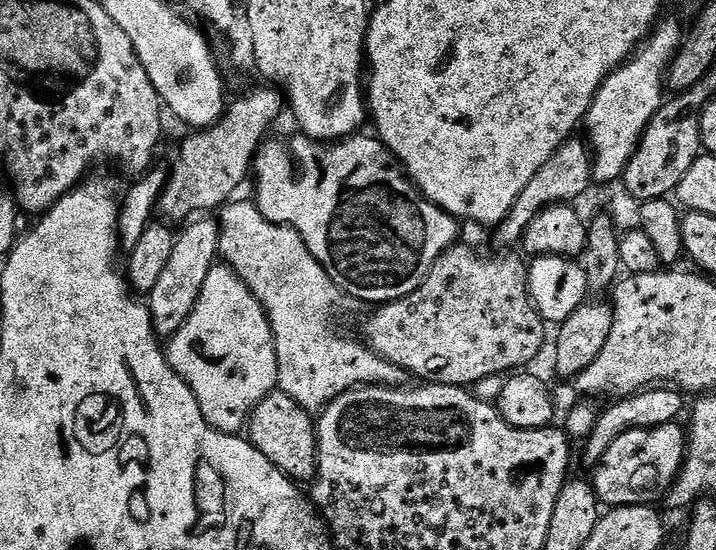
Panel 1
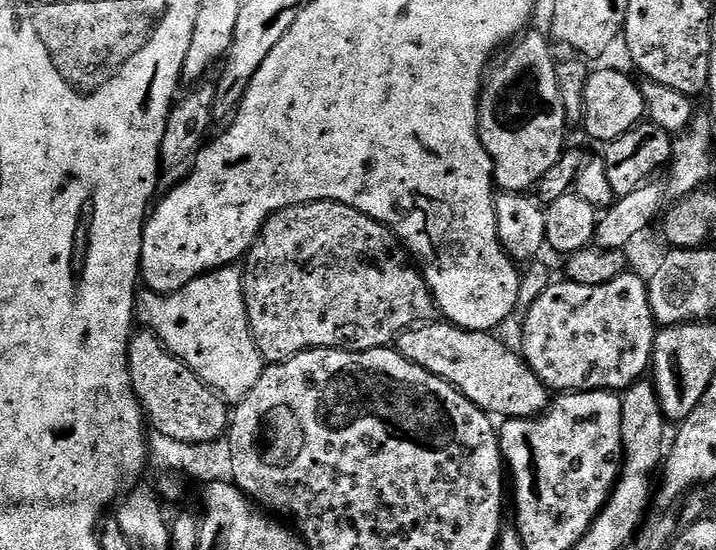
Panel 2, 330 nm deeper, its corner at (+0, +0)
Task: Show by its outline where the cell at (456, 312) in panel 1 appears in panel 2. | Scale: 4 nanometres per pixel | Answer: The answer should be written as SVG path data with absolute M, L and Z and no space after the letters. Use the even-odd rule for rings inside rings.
M315 200L309 204L292 204L288 208L278 210L256 233L242 264L244 301L248 315L248 330L252 333L256 349L268 364L280 364L283 360L289 360L294 354L305 352L310 348L343 348L346 352L365 352L371 348L382 348L391 345L392 339L403 328L411 329L431 317L428 315L434 312L434 301L421 273L415 267L404 268L403 262L396 256L376 256L376 236L368 232L368 227L370 227L369 221L358 210L333 200Z

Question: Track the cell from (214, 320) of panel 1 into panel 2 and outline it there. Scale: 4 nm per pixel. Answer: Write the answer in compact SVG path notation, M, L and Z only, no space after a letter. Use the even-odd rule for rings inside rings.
M239 267L216 268L176 292L141 291L136 298L135 315L177 360L221 397L238 402L256 385L262 371L262 357L248 330L244 282Z

